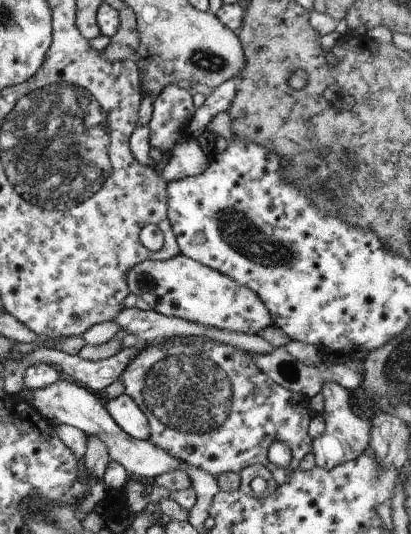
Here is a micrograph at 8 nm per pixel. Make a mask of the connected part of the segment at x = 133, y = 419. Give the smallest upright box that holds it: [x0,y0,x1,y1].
[104,394,149,440]

